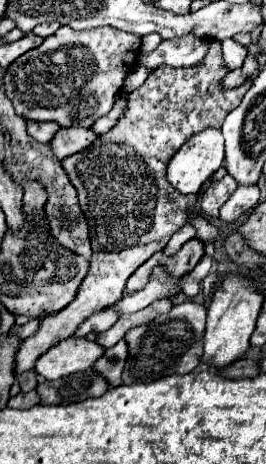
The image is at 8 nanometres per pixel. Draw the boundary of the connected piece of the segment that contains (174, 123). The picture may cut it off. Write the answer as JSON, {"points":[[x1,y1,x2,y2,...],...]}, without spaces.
{"points":[[218,40,210,42,204,60,196,66,188,66,188,68,158,66,156,70,150,72,150,76,138,90,130,92,128,106,112,130,98,136,90,144,90,148,84,148,82,152,76,152,62,160,62,168,66,170,70,182,74,184,78,192,78,204,84,216,88,216,86,220,90,226,90,240,92,240,94,254,90,260,90,272,86,280,82,282,82,288,78,290,78,296,74,298,74,302,68,304,62,312,42,318,38,332,24,340,22,348,16,354,16,374,34,368,34,362,42,352,46,352,60,340,70,338,88,316,120,300,124,292,124,284,132,276,132,272,140,264,144,264,154,252,160,252,178,228,188,224,188,208,196,206,196,196,182,196,168,184,166,164,188,138,202,132,204,128,220,128,226,114,232,112,240,104,248,88,224,88,222,80,226,74,228,74,228,68,224,66]]}

